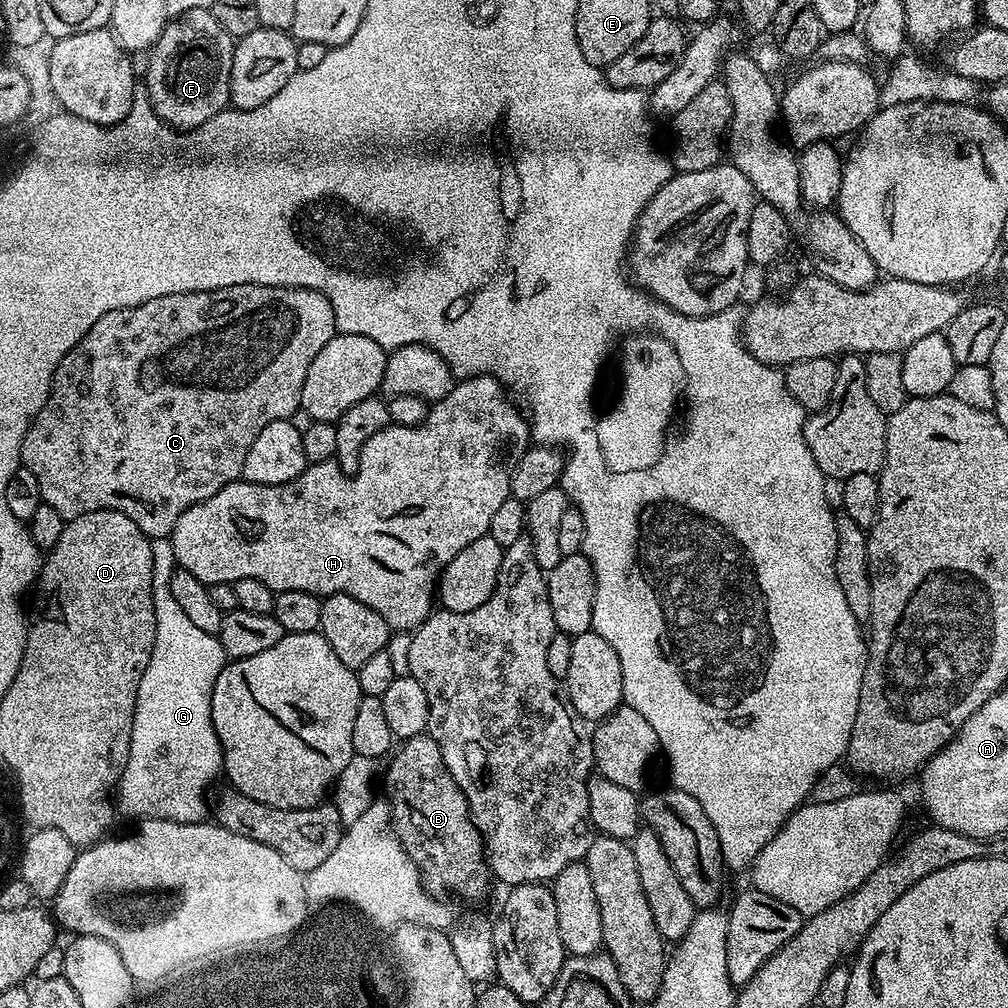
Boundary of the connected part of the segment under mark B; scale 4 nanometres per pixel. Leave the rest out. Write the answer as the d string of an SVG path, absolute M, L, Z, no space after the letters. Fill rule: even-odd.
M427 734L403 741L390 759L383 787L392 808L392 831L405 854L416 863L425 885L437 884L464 900L478 899L490 881L484 840L474 826L464 791L454 782L442 758L438 742Z

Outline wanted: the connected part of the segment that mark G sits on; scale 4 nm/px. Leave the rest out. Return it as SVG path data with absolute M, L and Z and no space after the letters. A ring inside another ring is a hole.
M171 539L152 540L152 601L156 633L154 650L150 662L138 682L138 698L134 710L134 722L130 734L130 754L126 758L126 770L122 774L114 800L128 816L140 820L169 820L183 824L199 824L209 815L210 804L204 801L208 784L221 775L224 767L224 755L218 742L218 734L212 725L210 702L212 687L218 674L224 668L226 657L222 650L219 635L194 626L188 617L174 602L172 576L177 570L174 558L174 546Z

